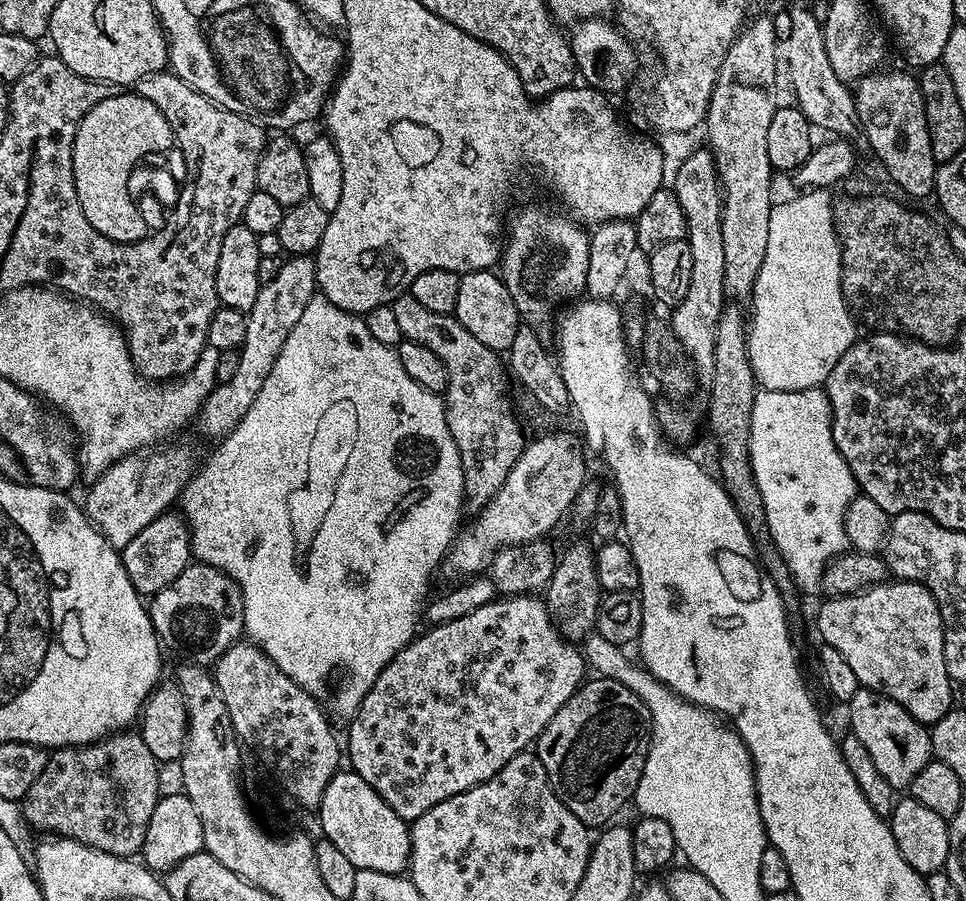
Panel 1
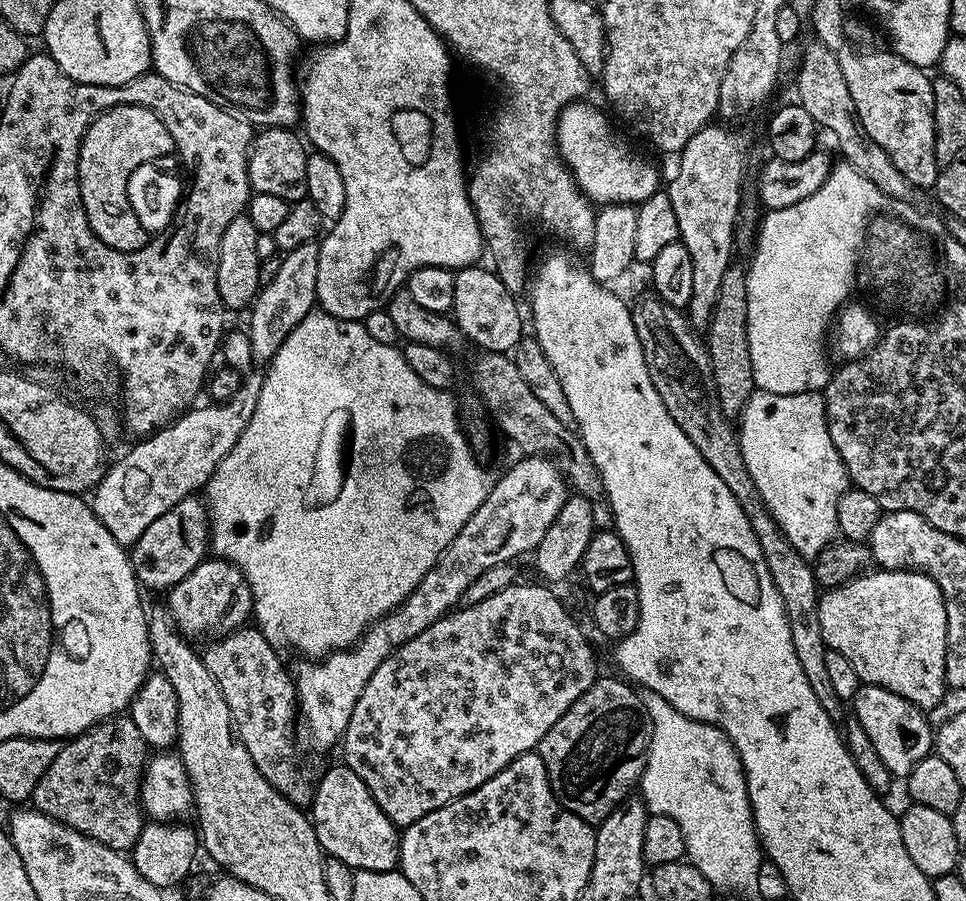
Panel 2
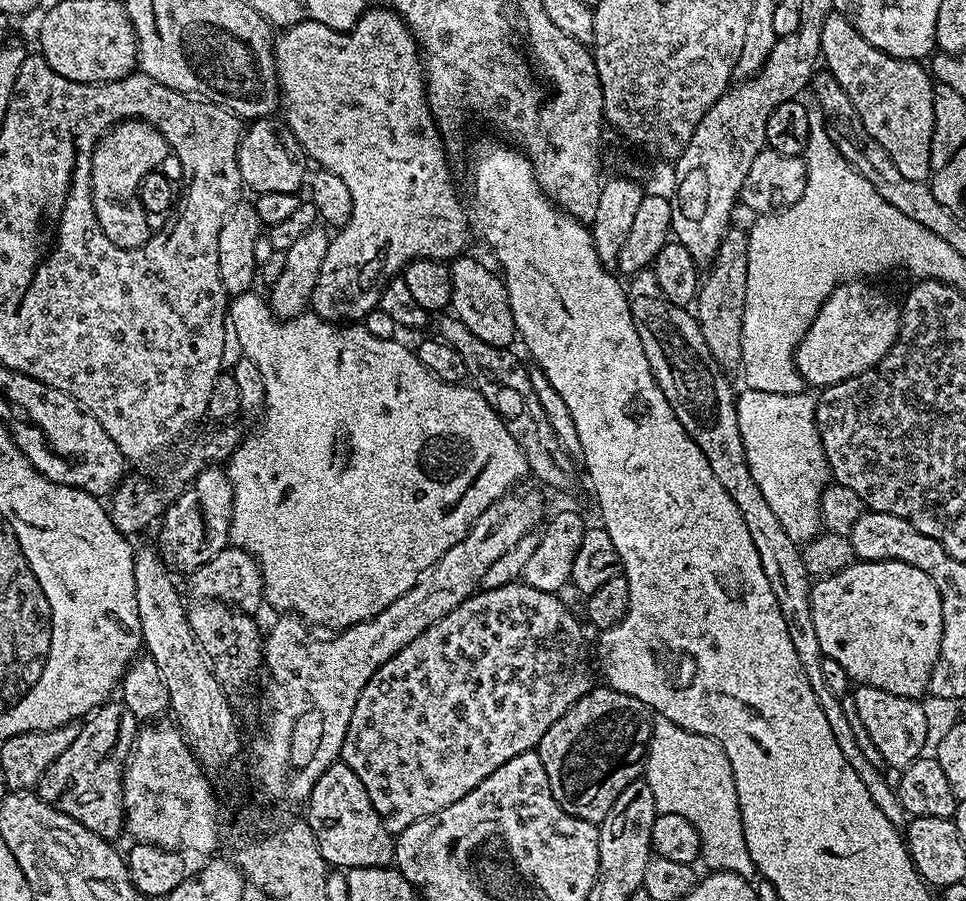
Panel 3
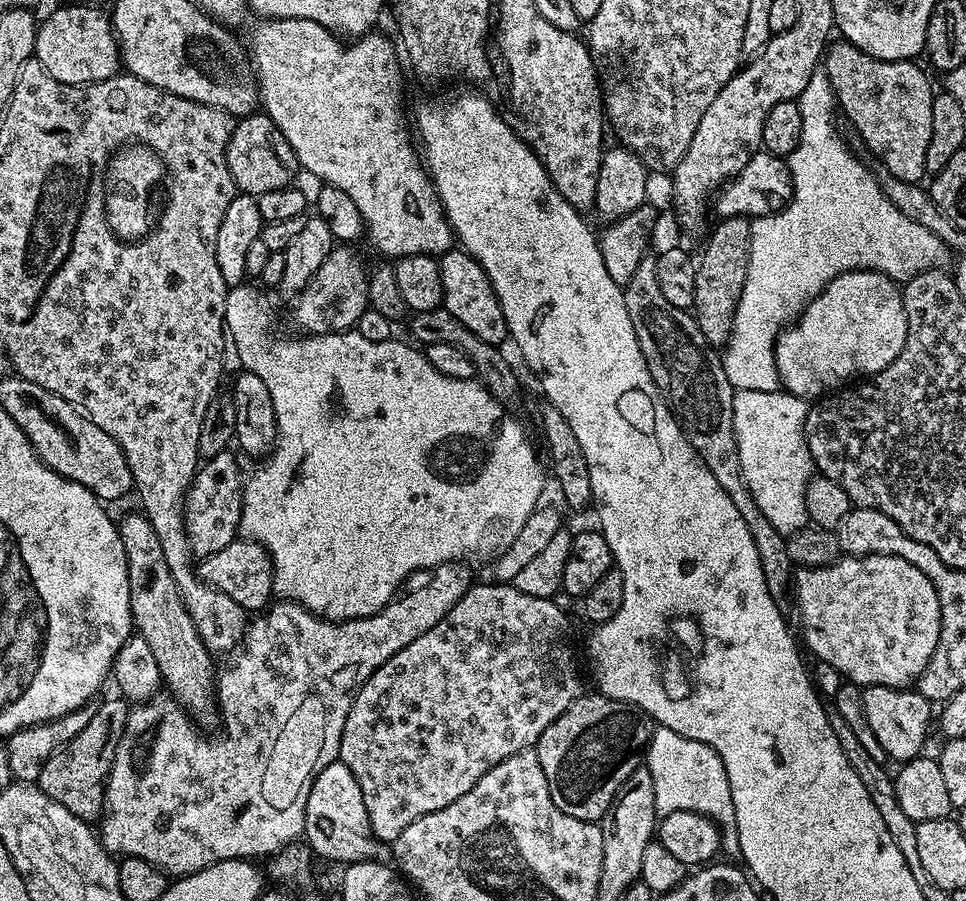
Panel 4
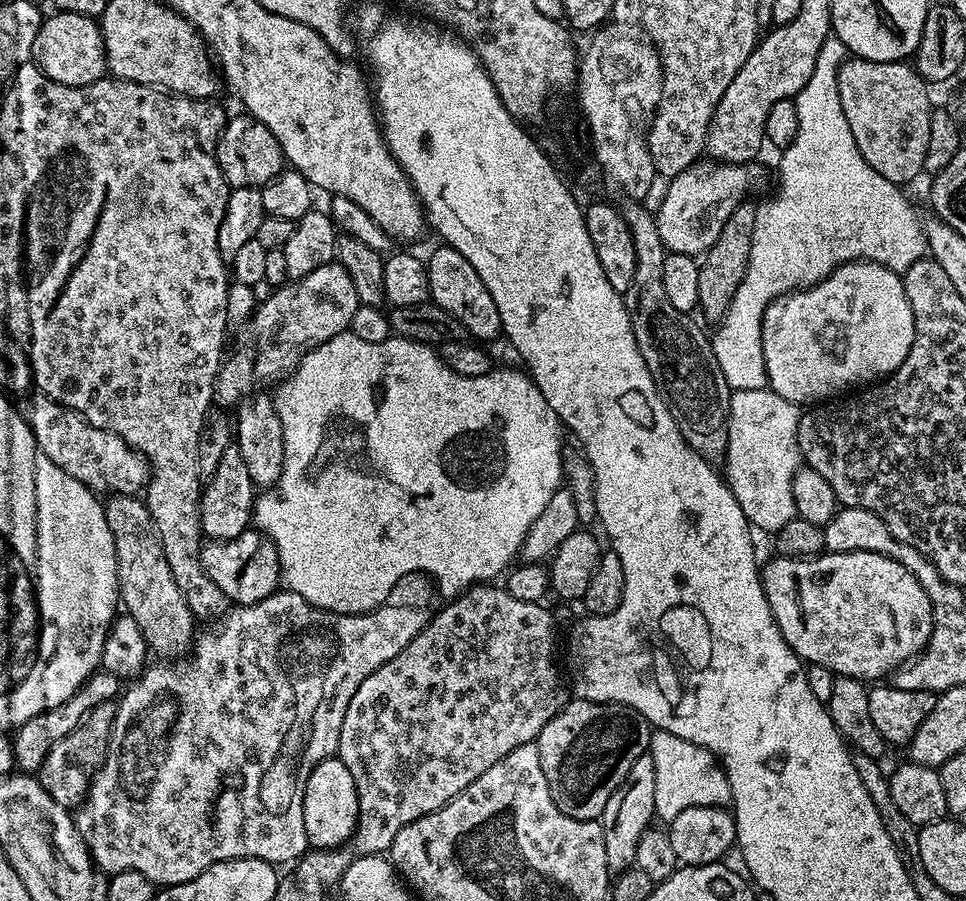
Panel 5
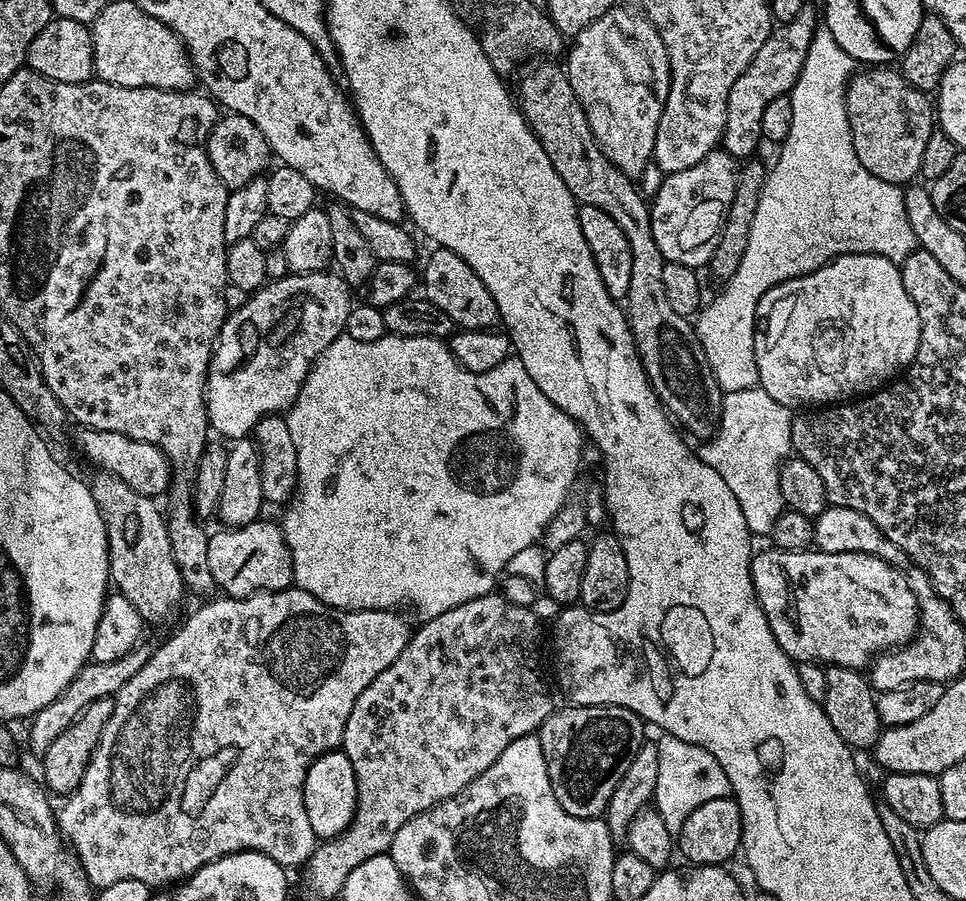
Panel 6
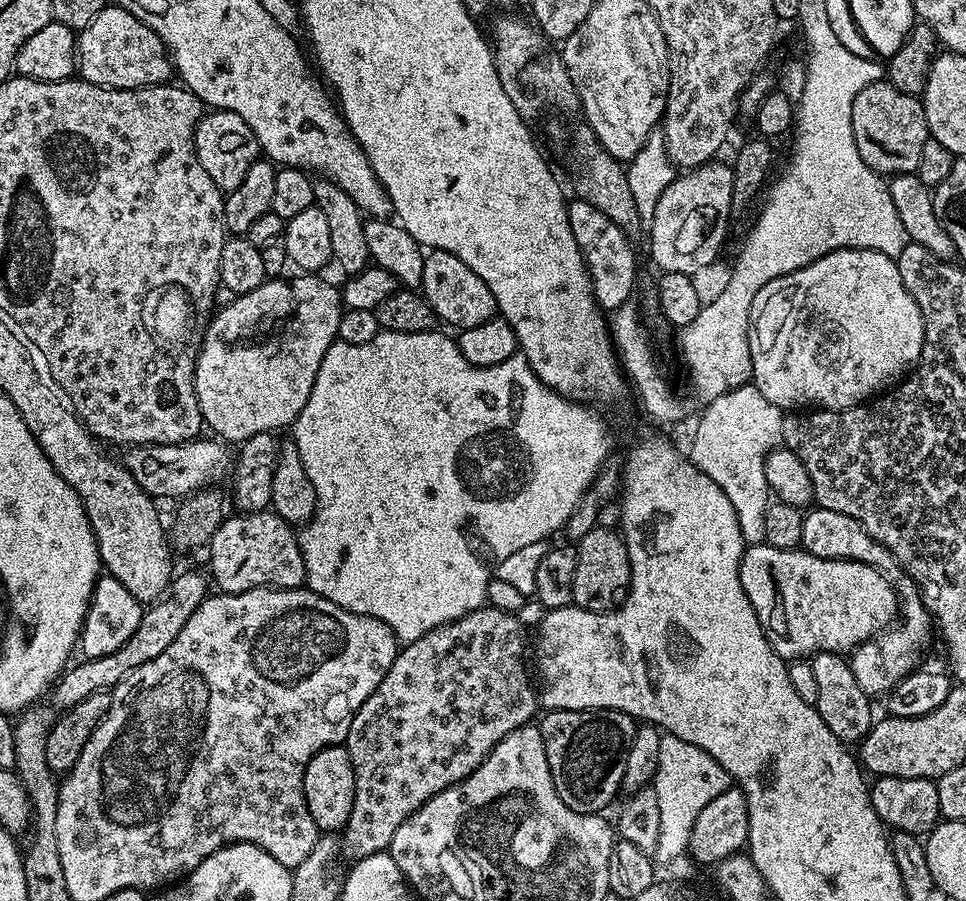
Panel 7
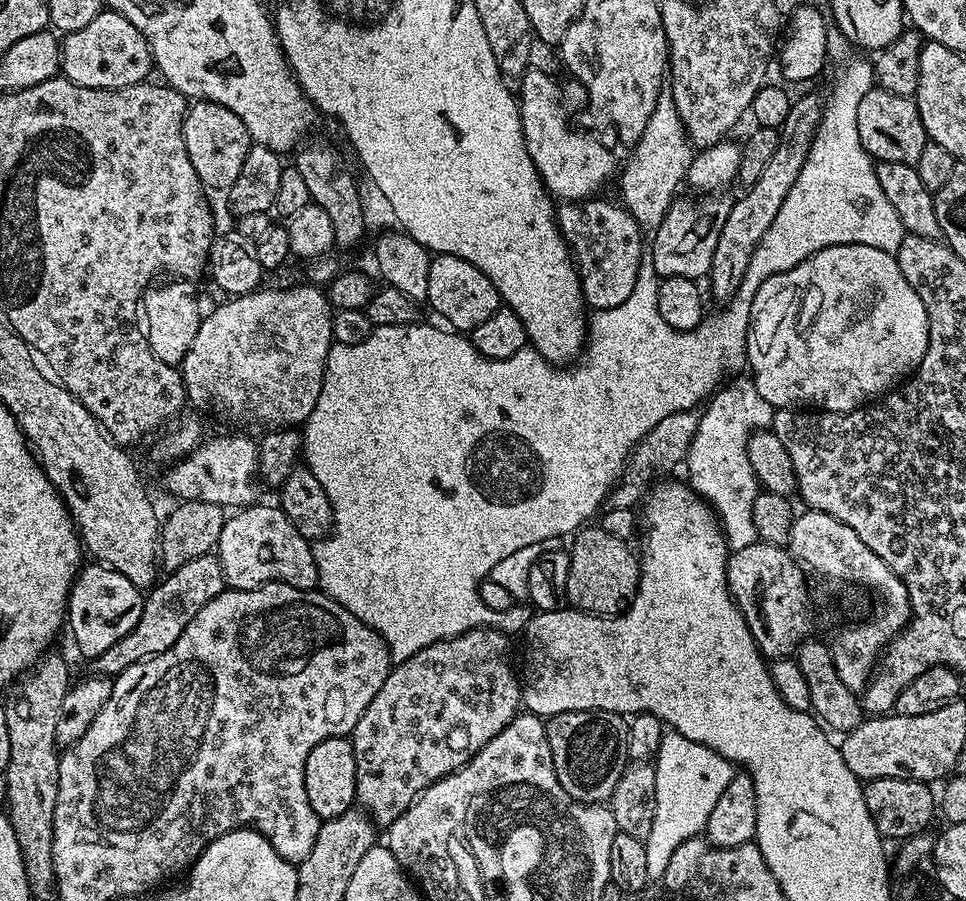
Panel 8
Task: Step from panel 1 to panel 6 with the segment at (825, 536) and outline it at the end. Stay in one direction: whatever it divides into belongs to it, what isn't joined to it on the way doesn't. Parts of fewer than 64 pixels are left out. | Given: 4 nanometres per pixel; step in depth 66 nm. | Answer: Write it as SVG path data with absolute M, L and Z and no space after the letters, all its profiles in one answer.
M762 387L747 388L725 392L720 405L720 423L714 435L699 449L700 459L705 460L711 468L722 474L722 482L730 486L734 498L738 498L738 506L742 506L742 518L746 518L746 526L753 537L767 537L772 531L774 522L785 511L782 490L778 486L780 468L792 452L793 409L782 406L782 402L774 402Z

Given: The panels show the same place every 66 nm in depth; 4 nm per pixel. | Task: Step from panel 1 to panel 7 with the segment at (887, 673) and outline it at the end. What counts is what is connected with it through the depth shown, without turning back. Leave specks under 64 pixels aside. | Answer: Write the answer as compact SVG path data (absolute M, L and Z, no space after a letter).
M761 542L745 547L744 557L740 559L740 581L742 590L746 592L746 598L750 598L750 606L754 606L754 614L758 616L758 622L762 626L766 642L770 642L772 649L786 662L811 658L816 652L851 653L852 649L858 647L859 644L866 643L871 636L877 636L884 629L891 628L898 616L898 601L896 592L892 589L892 583L874 566L863 564L857 560L827 560L803 550L775 548L768 543Z

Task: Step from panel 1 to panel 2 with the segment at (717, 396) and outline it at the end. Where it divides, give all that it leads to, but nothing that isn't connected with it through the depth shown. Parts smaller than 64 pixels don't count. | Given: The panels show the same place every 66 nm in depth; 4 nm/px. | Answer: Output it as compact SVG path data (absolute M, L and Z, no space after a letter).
M728 267L718 290L718 302L706 329L706 347L712 363L718 402L728 417L735 417L752 396L752 367L750 366L750 342L748 341L748 315L746 314L746 282L748 277L743 267Z

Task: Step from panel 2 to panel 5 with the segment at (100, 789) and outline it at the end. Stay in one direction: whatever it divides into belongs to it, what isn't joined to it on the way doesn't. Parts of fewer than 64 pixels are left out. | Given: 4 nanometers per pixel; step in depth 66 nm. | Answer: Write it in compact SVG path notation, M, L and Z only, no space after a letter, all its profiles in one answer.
M107 700L102 702L102 706L94 706L94 710L90 710L82 726L66 734L66 738L62 738L62 742L56 743L54 750L46 754L46 762L42 762L38 779L50 794L50 798L54 798L54 802L58 802L63 808L72 810L83 804L96 769L102 766L102 762L108 756L108 743L115 717L116 704L113 701Z

